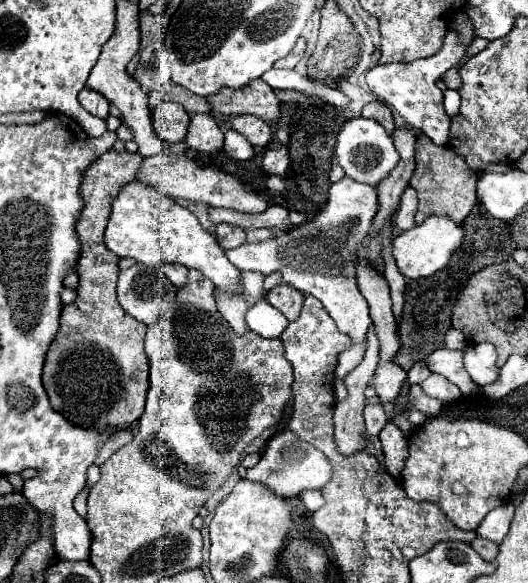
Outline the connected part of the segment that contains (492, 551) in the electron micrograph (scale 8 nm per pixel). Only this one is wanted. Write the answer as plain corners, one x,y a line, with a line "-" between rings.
475,537
475,541
471,541
471,547
487,561
495,561
495,557
499,553
499,545
493,541
487,541
483,537

